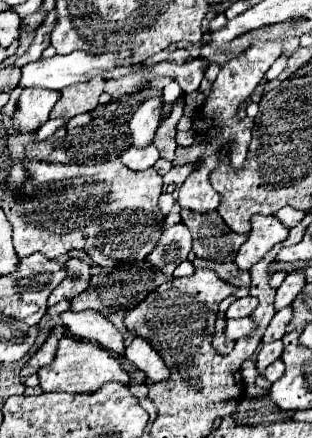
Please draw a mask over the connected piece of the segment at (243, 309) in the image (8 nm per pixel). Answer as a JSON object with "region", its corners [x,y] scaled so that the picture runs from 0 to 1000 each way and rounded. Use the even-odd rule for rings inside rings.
{"region":[[[808,676],[763,680],[756,689],[737,694],[737,703],[724,712],[724,726],[788,726],[814,712],[821,699],[827,699],[827,680],[808,680]]]}

